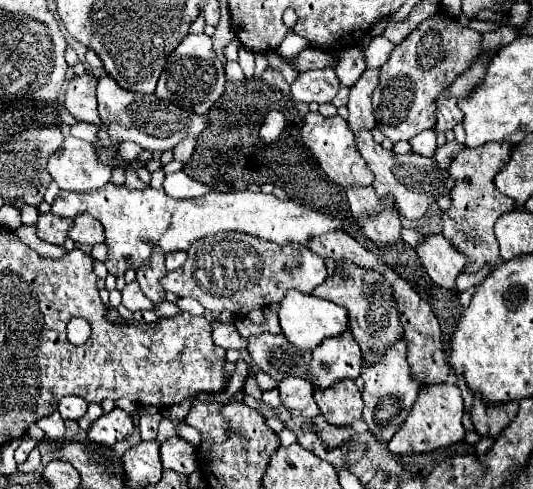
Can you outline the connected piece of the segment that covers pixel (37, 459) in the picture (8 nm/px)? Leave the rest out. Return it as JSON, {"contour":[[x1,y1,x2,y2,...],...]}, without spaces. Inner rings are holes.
{"contour":[[35,448,33,452,31,452,31,456,23,462,23,464,17,464,17,472,35,472,37,468,39,468,39,464,41,464,41,454,39,454,39,450]]}

